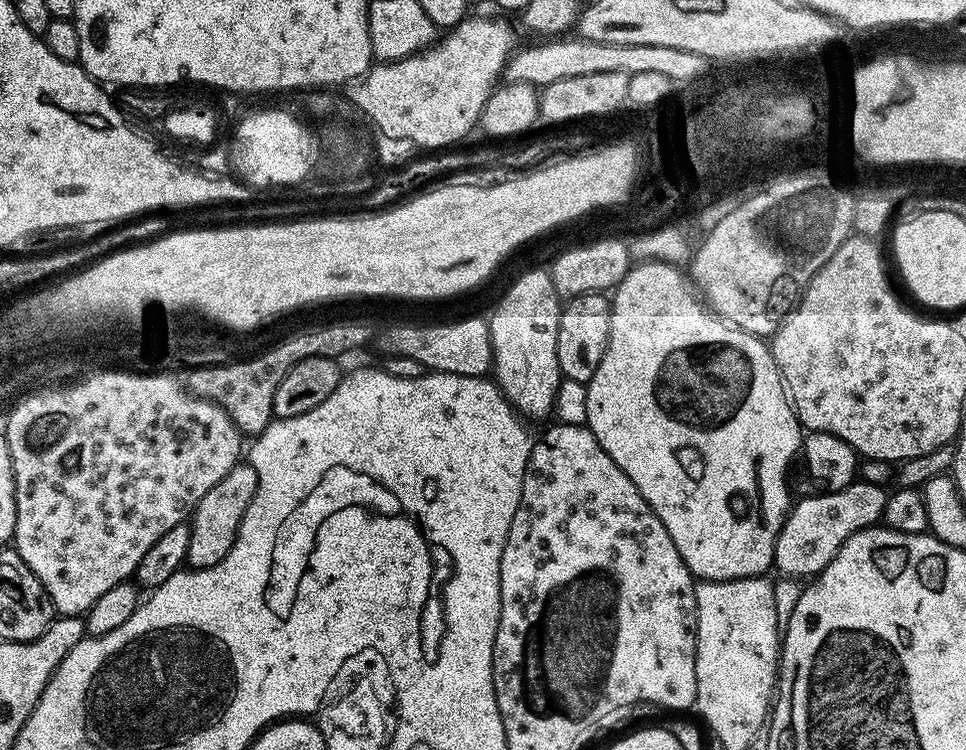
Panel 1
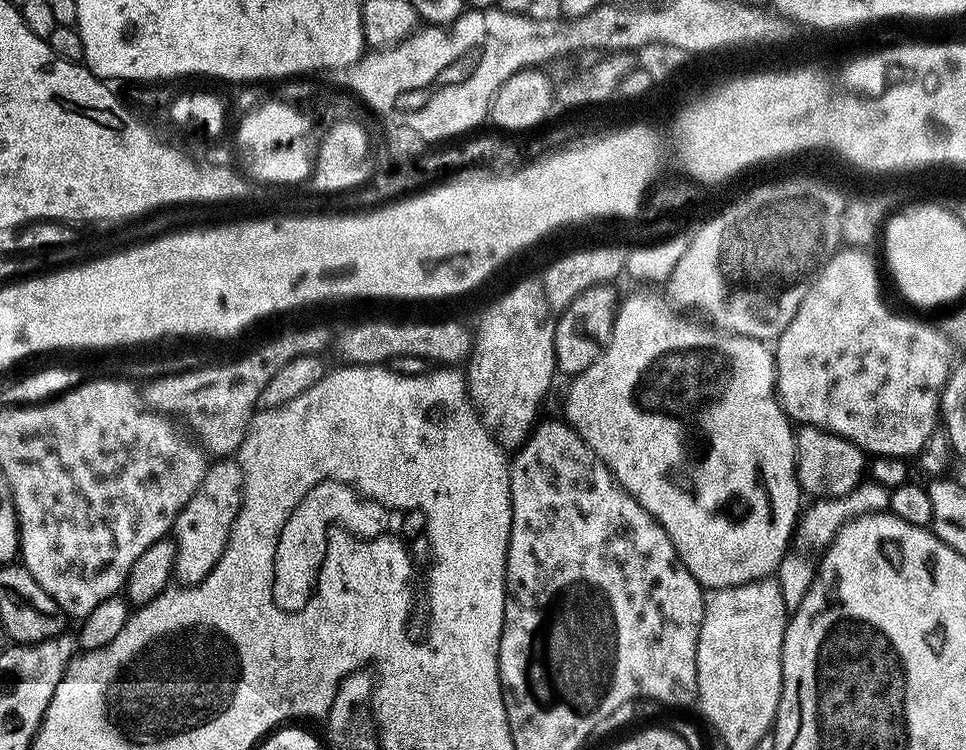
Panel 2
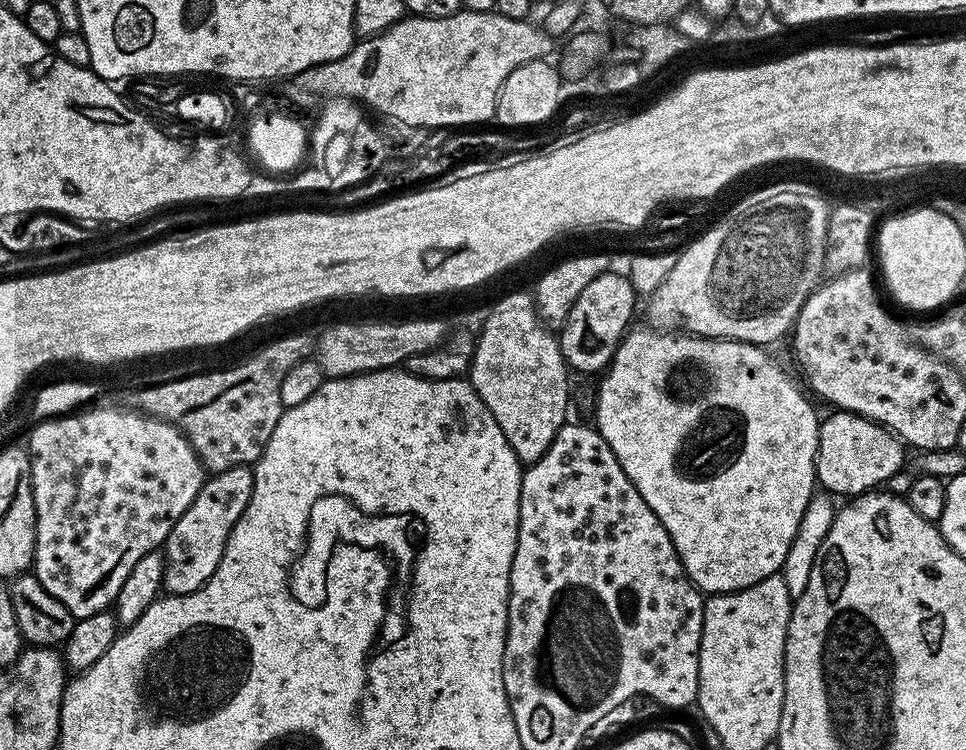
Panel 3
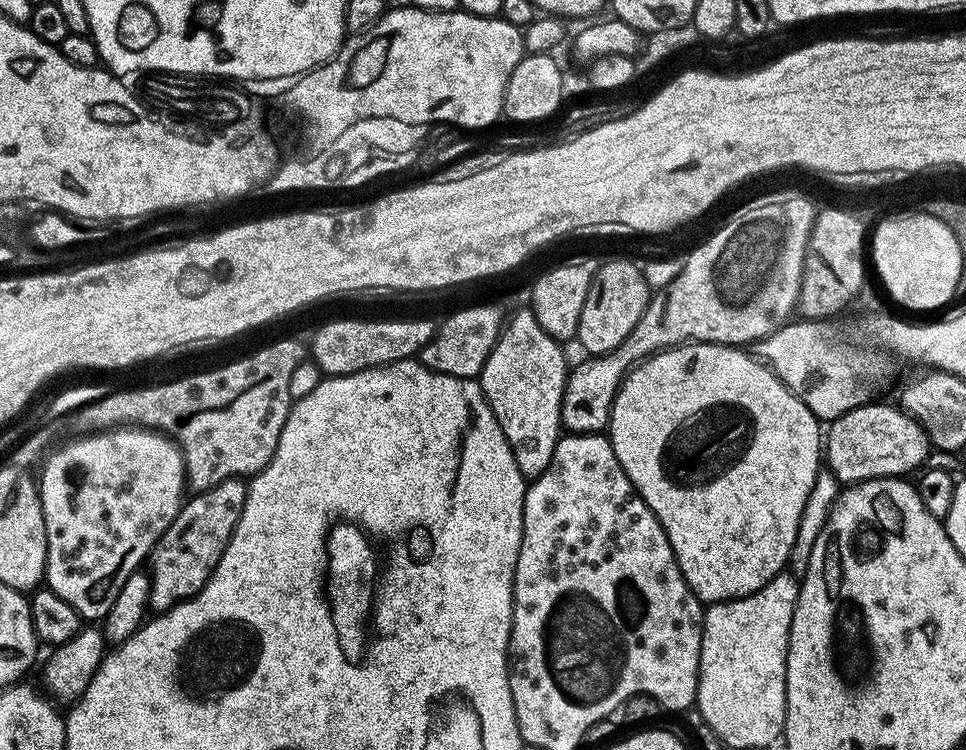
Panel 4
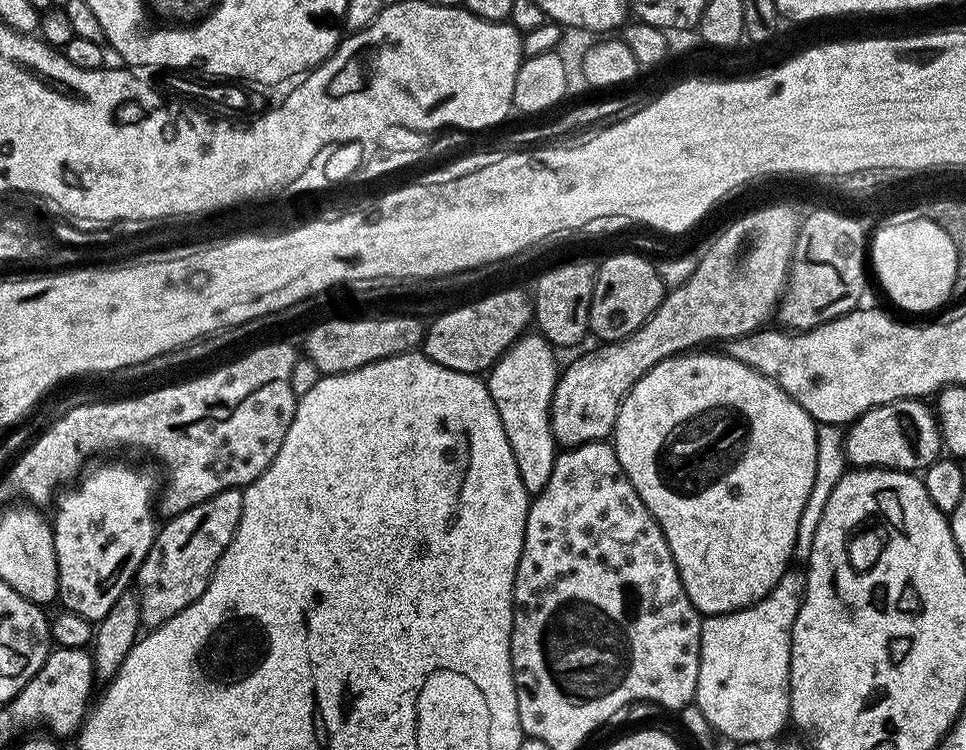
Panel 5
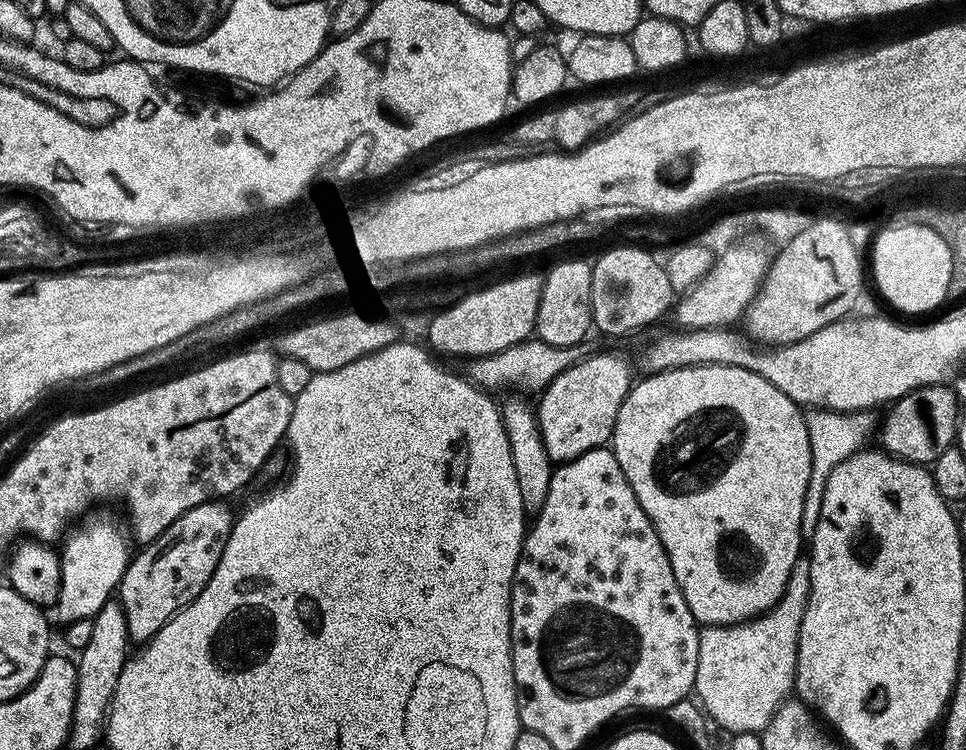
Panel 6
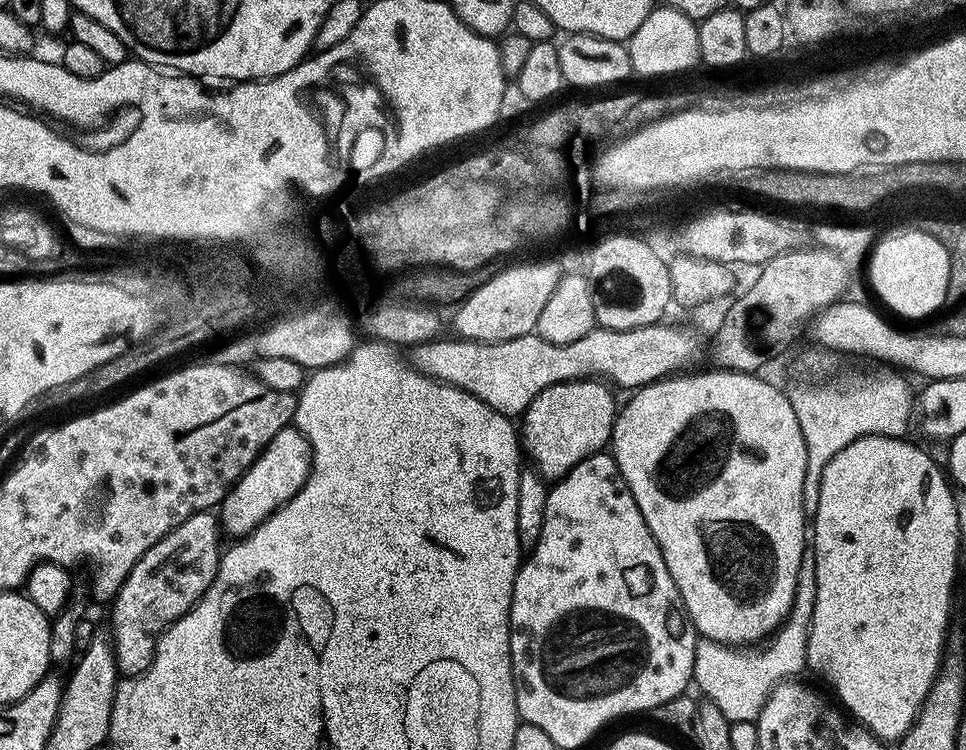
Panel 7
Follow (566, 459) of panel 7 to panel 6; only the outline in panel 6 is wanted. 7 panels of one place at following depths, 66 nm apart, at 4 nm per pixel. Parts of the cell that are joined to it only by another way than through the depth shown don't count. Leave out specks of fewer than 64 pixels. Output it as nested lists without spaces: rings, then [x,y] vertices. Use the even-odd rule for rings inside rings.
[[[612,352],[585,355],[574,366],[562,370],[562,374],[539,393],[540,404],[535,405],[536,421],[550,459],[556,464],[566,464],[590,450],[605,447],[611,441],[618,410],[622,410],[622,402],[633,383],[634,375],[627,362]]]

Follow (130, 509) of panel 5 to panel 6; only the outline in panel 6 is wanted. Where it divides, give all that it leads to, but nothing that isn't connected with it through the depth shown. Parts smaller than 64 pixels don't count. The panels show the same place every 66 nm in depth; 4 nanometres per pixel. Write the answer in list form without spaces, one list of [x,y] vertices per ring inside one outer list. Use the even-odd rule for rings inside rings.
[[[91,516],[77,523],[67,533],[63,541],[64,549],[61,547],[58,552],[62,570],[62,586],[54,605],[54,613],[56,612],[57,618],[64,626],[76,620],[91,620],[96,616],[98,610],[102,610],[102,606],[106,606],[106,602],[113,599],[114,593],[120,587],[120,580],[128,569],[129,537],[127,535],[124,537],[120,533],[119,526],[112,524],[110,517]]]

